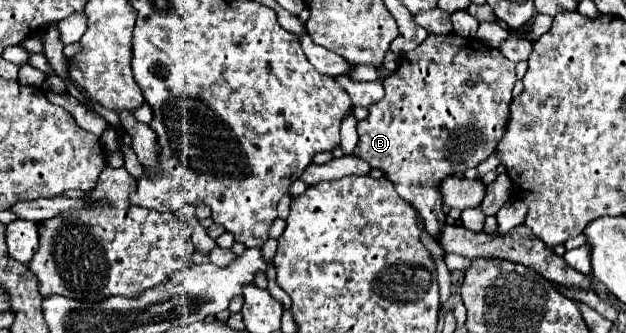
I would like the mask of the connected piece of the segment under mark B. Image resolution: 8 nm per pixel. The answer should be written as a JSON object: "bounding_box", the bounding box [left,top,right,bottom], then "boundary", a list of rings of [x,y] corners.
{"bounding_box":[353,33,515,241],"boundary":[[[431,33],[417,49],[399,57],[397,71],[383,81],[385,97],[369,107],[367,119],[357,123],[359,143],[353,155],[365,159],[371,167],[385,171],[385,177],[393,181],[397,193],[423,217],[425,229],[435,241],[439,241],[441,229],[447,221],[439,187],[443,179],[477,167],[495,151],[507,129],[515,81],[515,63],[511,63],[499,49],[493,49],[477,39],[459,37],[455,33]]]}

